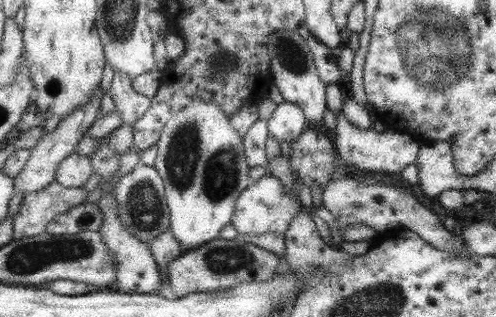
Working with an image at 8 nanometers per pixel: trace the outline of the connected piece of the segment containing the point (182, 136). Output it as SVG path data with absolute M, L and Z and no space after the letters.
M206 101L181 108L170 117L168 124L162 127L160 139L156 144L158 156L153 168L160 174L165 184L166 205L170 210L169 229L181 242L183 252L216 239L218 230L232 223L237 200L252 184L248 176L250 168L246 162L242 138L233 124L230 124L230 119L231 117L214 101Z

